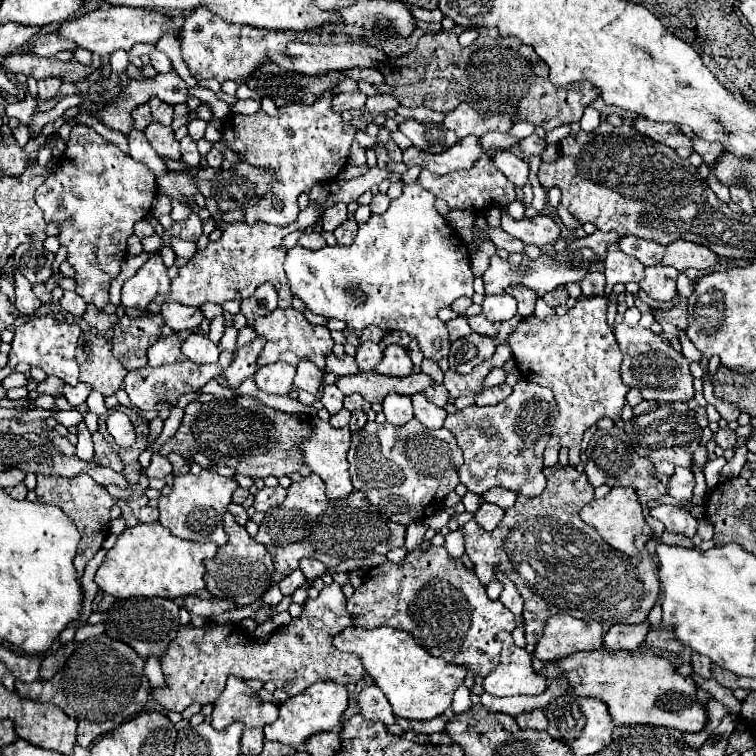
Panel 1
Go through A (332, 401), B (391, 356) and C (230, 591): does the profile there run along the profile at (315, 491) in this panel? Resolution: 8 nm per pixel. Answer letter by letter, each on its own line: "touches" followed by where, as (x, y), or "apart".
A: apart
B: apart
C: touches (269, 554)

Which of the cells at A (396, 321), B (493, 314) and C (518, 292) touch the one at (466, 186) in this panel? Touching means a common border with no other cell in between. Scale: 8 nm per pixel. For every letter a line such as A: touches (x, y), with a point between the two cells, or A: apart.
A: touches (427, 189)
B: apart
C: apart

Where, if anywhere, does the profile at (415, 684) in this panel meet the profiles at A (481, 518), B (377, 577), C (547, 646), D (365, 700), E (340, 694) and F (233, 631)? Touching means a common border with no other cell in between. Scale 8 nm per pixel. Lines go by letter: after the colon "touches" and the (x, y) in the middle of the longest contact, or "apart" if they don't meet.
A: apart
B: touches (415, 642)
C: apart
D: touches (386, 698)
E: apart
F: touches (347, 651)

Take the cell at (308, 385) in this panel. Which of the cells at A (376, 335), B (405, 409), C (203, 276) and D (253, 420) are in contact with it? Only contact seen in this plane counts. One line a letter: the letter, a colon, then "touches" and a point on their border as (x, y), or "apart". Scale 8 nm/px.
A: apart
B: apart
C: apart
D: apart

